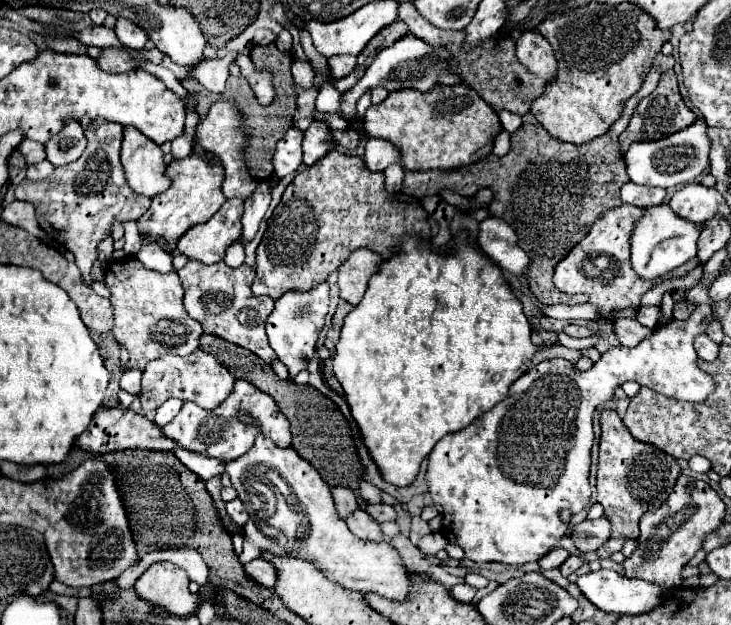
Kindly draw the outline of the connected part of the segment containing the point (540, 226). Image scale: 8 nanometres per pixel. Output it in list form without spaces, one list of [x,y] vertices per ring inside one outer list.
[[[658,53],[656,59],[654,59],[654,65],[650,69],[650,73],[646,75],[640,91],[636,95],[632,95],[626,105],[624,105],[624,111],[622,111],[622,117],[610,127],[610,131],[598,139],[592,139],[590,143],[582,143],[582,145],[572,145],[572,143],[566,143],[566,141],[560,141],[560,139],[554,139],[540,123],[534,123],[534,125],[522,125],[518,131],[510,133],[510,139],[512,139],[512,147],[508,151],[508,155],[504,157],[494,157],[494,155],[488,155],[484,159],[480,159],[478,163],[472,163],[472,165],[466,165],[466,167],[460,167],[456,171],[424,171],[424,173],[410,173],[406,171],[406,177],[404,177],[404,185],[402,185],[402,191],[406,195],[414,195],[414,197],[424,197],[424,195],[436,195],[438,189],[452,189],[454,193],[460,193],[462,197],[474,197],[482,187],[488,187],[494,197],[492,201],[488,203],[488,211],[492,217],[502,217],[506,223],[510,223],[510,227],[516,231],[518,235],[518,245],[526,251],[526,255],[530,257],[530,267],[526,271],[526,281],[528,281],[528,287],[530,291],[536,295],[536,299],[544,305],[575,305],[583,304],[589,301],[589,297],[585,294],[575,294],[575,296],[568,295],[566,293],[560,293],[554,283],[552,283],[552,275],[554,275],[554,265],[562,259],[562,255],[566,255],[588,231],[590,231],[590,225],[594,223],[594,219],[598,219],[598,215],[602,215],[604,211],[608,209],[614,209],[618,207],[622,201],[620,201],[620,187],[624,183],[630,181],[630,177],[626,175],[626,167],[624,167],[624,157],[622,157],[622,151],[618,147],[618,135],[626,129],[636,105],[640,103],[642,97],[648,97],[656,85],[658,85],[658,79],[660,79],[660,73],[666,71],[666,69],[672,69],[674,67],[674,57],[668,57],[668,55],[662,55]]]

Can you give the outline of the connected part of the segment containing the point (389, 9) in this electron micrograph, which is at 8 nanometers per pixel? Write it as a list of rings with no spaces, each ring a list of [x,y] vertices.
[[[374,1],[374,3],[368,3],[366,7],[354,11],[354,15],[348,15],[346,19],[338,19],[336,23],[306,21],[304,29],[312,35],[314,47],[318,49],[320,55],[326,55],[326,57],[344,55],[344,53],[358,55],[382,27],[388,27],[396,19],[398,19],[398,3],[394,3],[394,1]]]

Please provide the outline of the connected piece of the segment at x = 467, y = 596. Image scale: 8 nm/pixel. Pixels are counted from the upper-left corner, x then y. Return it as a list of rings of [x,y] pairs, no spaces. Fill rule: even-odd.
[[[466,583],[454,585],[450,591],[452,591],[454,599],[456,599],[456,601],[462,601],[462,603],[472,603],[472,599],[474,599],[474,595],[476,595],[476,589],[470,587],[470,585],[466,585]]]

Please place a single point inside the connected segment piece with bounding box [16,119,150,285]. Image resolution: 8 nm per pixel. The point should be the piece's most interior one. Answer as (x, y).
(77, 204)

